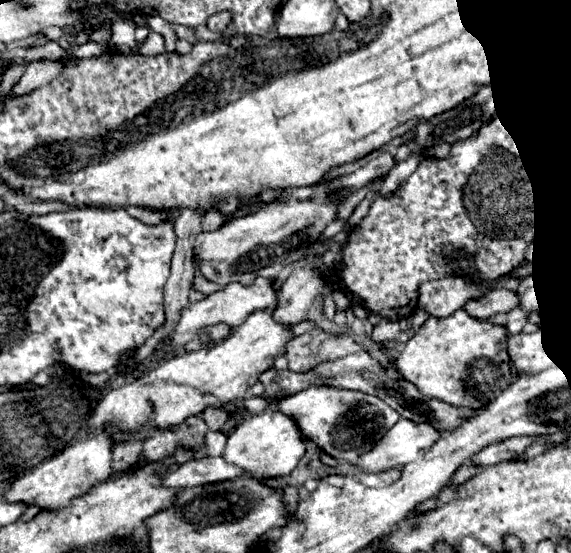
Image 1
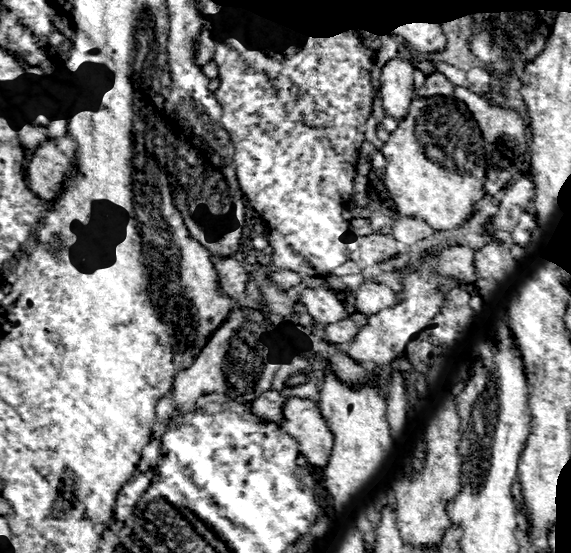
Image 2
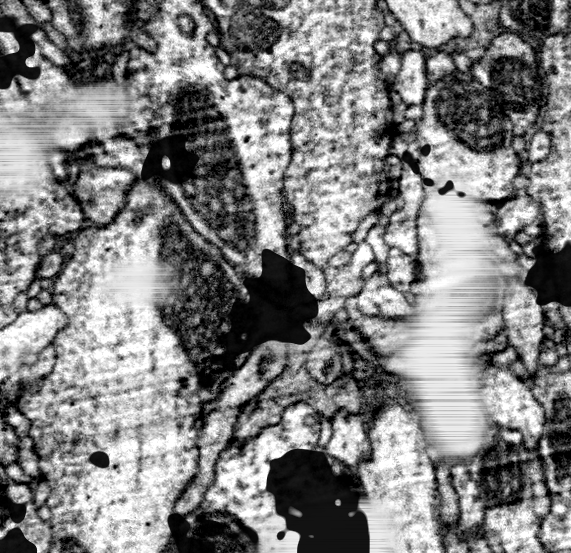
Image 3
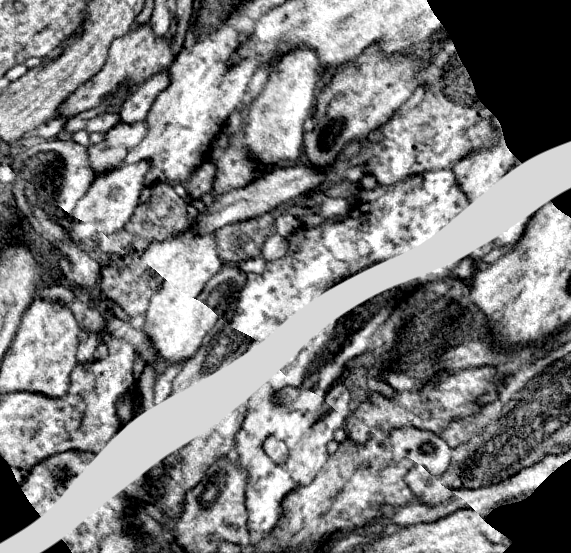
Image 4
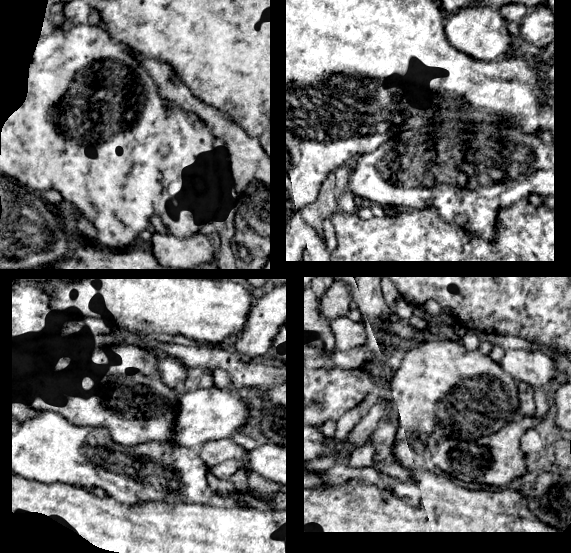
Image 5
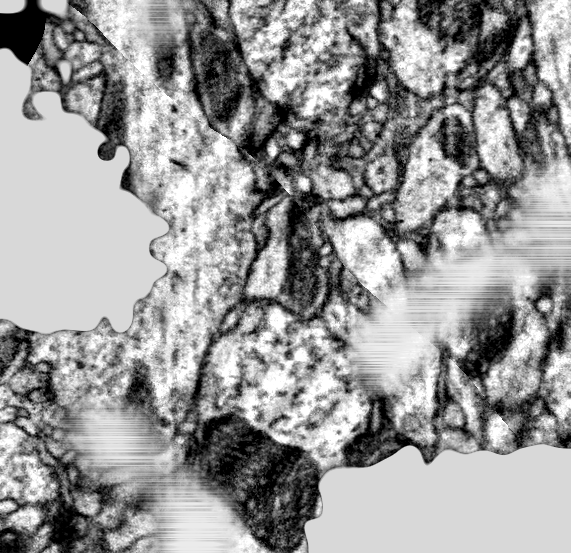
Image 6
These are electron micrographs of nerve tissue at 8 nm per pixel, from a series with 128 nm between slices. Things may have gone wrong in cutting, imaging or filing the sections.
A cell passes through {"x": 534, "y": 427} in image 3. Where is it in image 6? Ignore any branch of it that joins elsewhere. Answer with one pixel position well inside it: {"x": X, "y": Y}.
{"x": 460, "y": 249}

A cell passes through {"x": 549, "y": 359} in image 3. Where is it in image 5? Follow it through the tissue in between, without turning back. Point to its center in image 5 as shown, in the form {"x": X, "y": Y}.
{"x": 225, "y": 469}

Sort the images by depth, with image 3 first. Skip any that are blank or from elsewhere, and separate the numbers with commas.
3, 5, 2, 6, 1, 4

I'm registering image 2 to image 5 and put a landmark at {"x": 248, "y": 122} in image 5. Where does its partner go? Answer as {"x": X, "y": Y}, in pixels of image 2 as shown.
{"x": 164, "y": 408}

